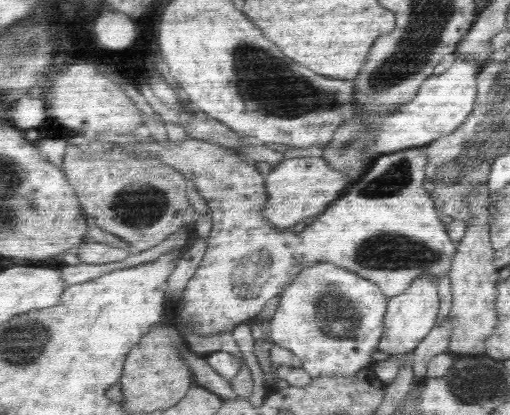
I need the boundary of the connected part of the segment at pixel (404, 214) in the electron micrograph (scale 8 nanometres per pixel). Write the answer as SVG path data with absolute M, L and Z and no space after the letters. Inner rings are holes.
M188 138L181 143L172 143L169 140L166 144L160 144L155 139L145 143L126 143L120 145L120 149L129 157L156 158L182 173L187 182L194 184L212 211L213 228L207 239L208 248L202 262L199 262L199 267L187 282L181 296L184 306L181 311L179 309L179 315L176 317L176 321L181 320L183 328L198 336L232 332L238 324L250 323L262 312L266 302L282 294L284 286L290 284L296 274L310 262L334 262L343 269L354 270L352 273L370 279L380 287L382 294L389 298L404 294L418 276L437 277L450 272L451 260L457 248L448 235L446 224L438 217L435 201L425 189L427 154L424 146L374 157L374 166L362 178L357 178L354 181L356 184L352 183L352 188L348 188L344 198L332 202L330 207L318 215L311 225L306 225L306 230L300 234L294 234L290 229L276 232L278 229L274 229L267 218L260 217L260 212L268 200L264 176L261 176L253 162L232 148ZM258 260L268 263L272 261L268 268L268 278L260 288Z

